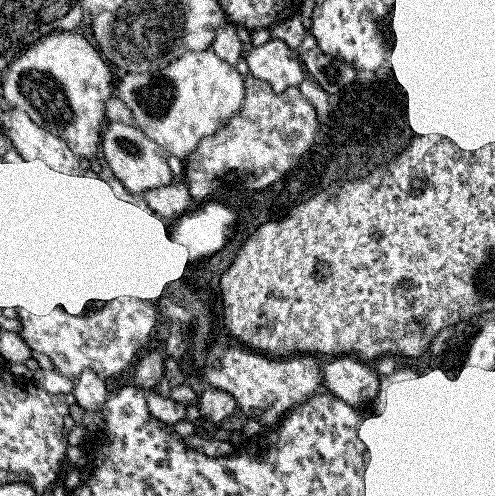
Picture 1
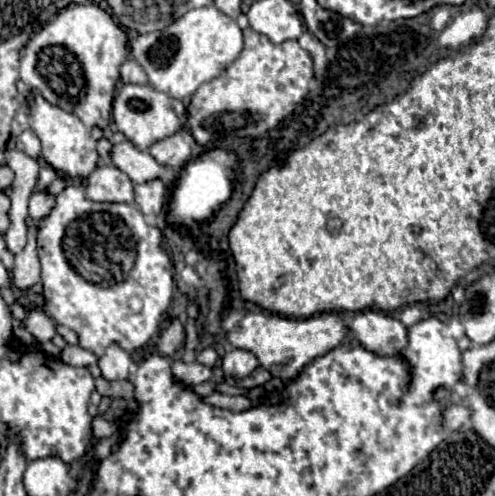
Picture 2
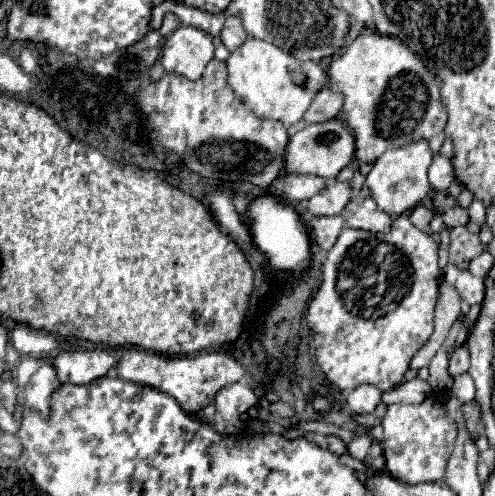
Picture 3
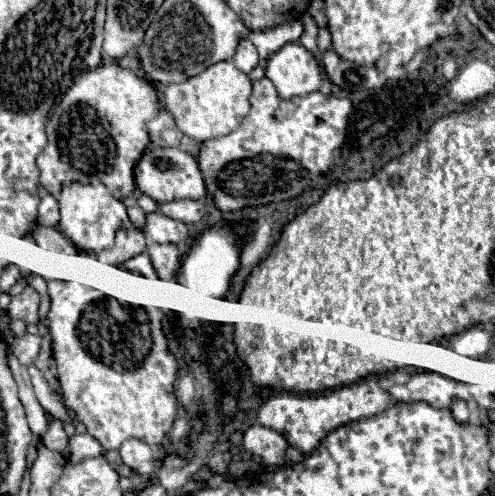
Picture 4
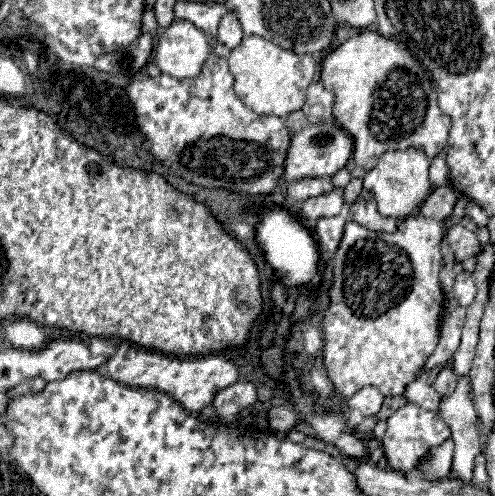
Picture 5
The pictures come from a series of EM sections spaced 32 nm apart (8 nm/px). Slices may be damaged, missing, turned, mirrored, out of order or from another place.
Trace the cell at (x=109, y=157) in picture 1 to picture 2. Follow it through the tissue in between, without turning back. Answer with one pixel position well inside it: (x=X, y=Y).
(x=144, y=116)

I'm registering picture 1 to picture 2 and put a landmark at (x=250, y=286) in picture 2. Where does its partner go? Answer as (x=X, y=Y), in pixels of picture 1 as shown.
(x=233, y=324)

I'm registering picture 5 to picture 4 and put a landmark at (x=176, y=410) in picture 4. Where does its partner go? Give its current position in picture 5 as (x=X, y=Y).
(x=321, y=361)

